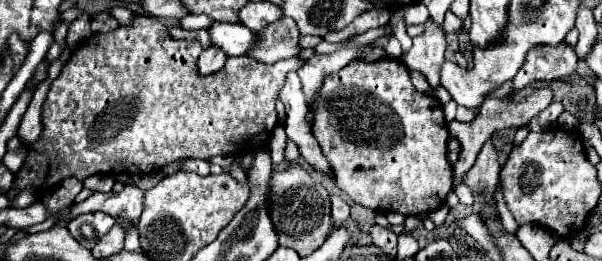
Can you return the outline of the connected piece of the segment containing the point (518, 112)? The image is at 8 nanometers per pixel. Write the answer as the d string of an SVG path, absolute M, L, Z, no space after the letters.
M541 87L541 89L531 89L531 95L527 95L525 99L521 101L515 101L515 99L487 99L483 105L481 105L481 111L479 115L471 121L471 123L459 123L459 121L451 121L449 123L449 133L461 143L461 153L459 153L459 161L453 165L453 175L455 175L455 187L461 185L461 177L463 173L469 171L469 167L475 163L477 159L477 153L479 149L483 147L483 143L499 129L505 129L505 127L523 127L527 125L535 115L539 115L543 109L547 109L549 105L553 103L553 89L551 87Z

